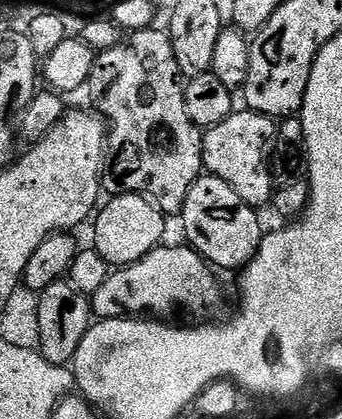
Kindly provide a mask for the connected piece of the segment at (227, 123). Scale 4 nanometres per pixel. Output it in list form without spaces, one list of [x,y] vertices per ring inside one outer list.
[[[234,111],[222,123],[203,130],[204,168],[211,176],[222,179],[229,187],[234,187],[238,199],[250,208],[260,211],[272,200],[274,178],[270,168],[270,146],[278,132],[278,125],[265,113]]]

